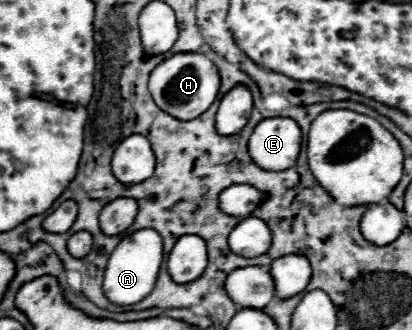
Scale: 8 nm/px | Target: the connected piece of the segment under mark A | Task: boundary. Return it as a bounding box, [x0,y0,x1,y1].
[104,228,162,306]

